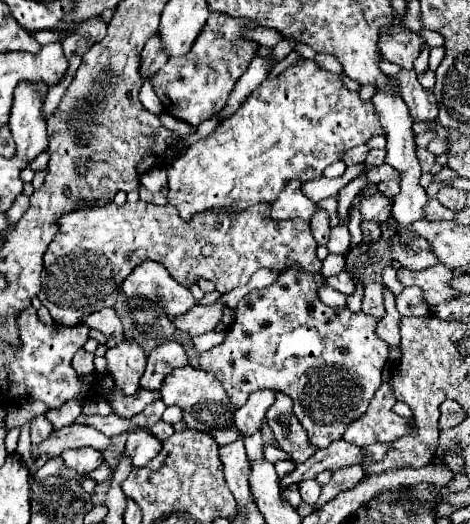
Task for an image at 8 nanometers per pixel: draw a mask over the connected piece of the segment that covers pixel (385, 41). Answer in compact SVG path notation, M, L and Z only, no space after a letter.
M389 25L389 27L381 27L379 31L379 53L381 57L385 57L387 61L403 67L403 69L413 69L413 61L419 57L421 49L425 45L425 39L419 33L413 33L405 27L397 27Z

